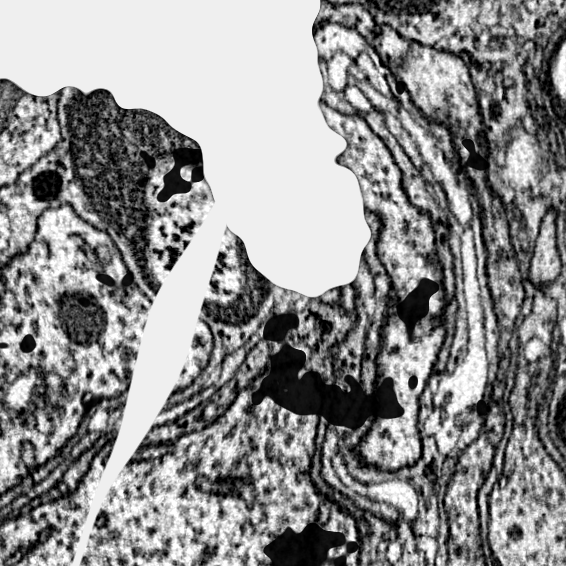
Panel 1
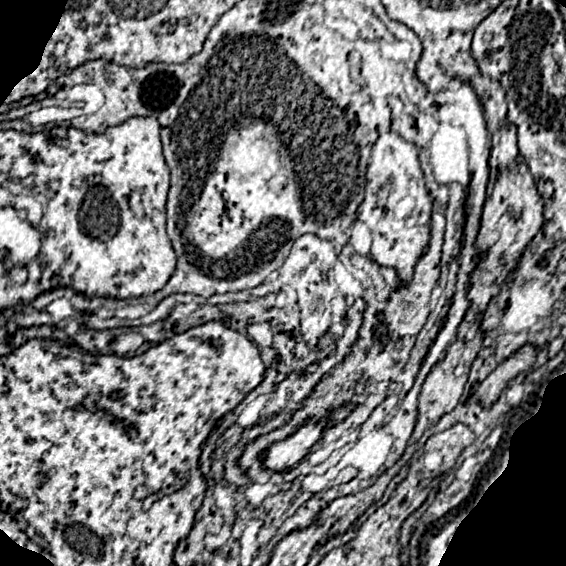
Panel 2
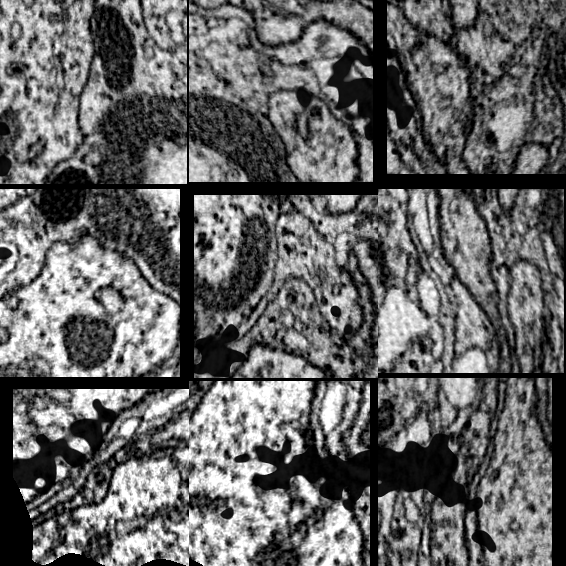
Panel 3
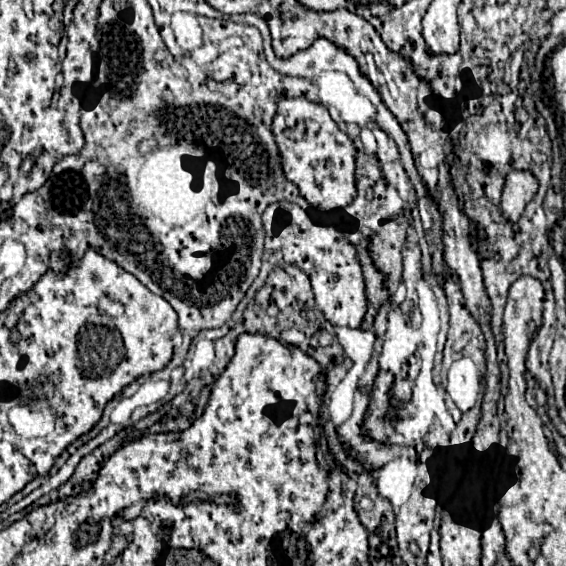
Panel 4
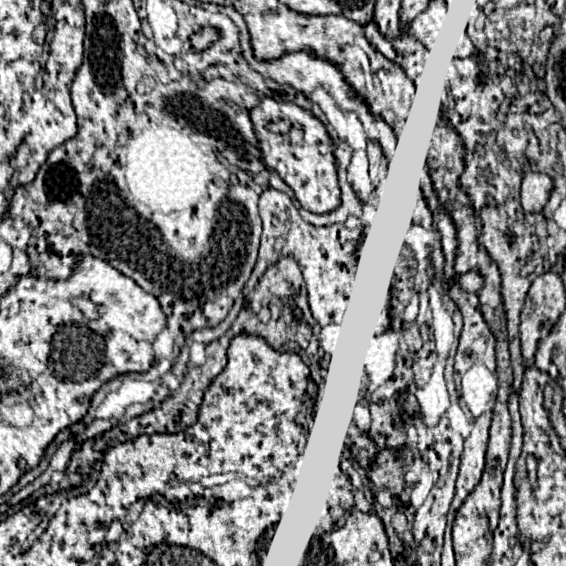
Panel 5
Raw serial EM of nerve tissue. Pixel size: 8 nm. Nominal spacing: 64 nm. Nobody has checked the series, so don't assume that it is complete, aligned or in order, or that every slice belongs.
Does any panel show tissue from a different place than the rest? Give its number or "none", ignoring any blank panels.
none

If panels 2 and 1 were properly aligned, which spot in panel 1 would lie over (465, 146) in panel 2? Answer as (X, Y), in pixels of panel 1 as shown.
(357, 71)

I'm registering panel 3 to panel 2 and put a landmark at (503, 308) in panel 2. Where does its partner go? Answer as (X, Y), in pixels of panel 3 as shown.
(487, 141)

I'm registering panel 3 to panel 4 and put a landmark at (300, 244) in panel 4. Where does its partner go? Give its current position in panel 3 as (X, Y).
(307, 250)

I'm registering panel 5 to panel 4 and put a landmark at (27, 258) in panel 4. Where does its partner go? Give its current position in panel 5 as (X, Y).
(14, 253)

